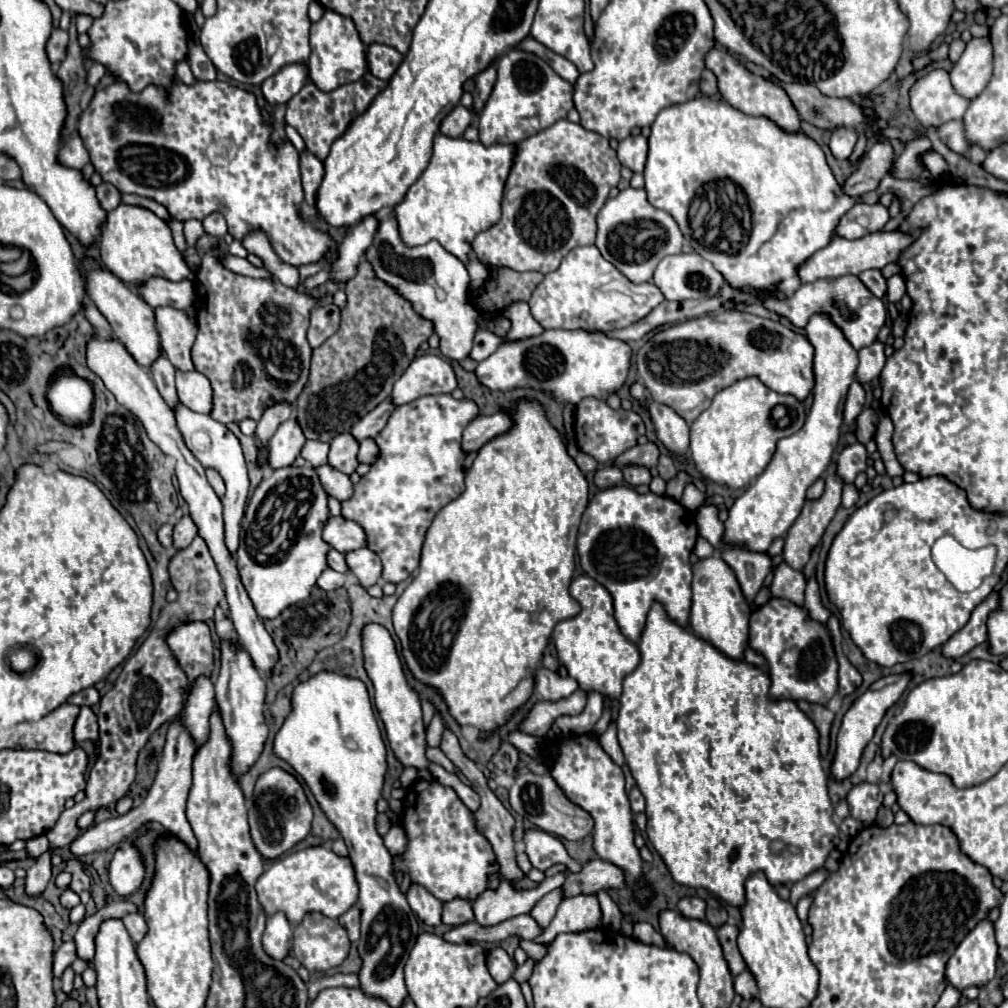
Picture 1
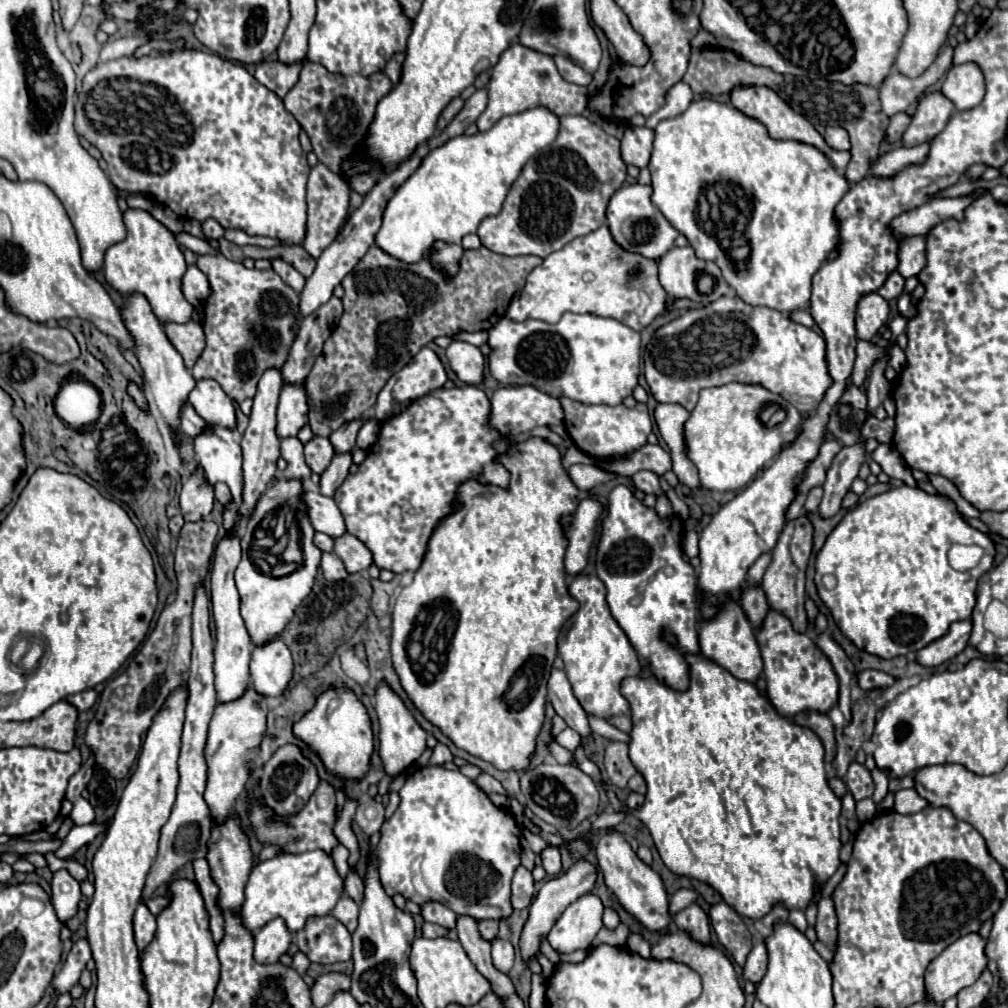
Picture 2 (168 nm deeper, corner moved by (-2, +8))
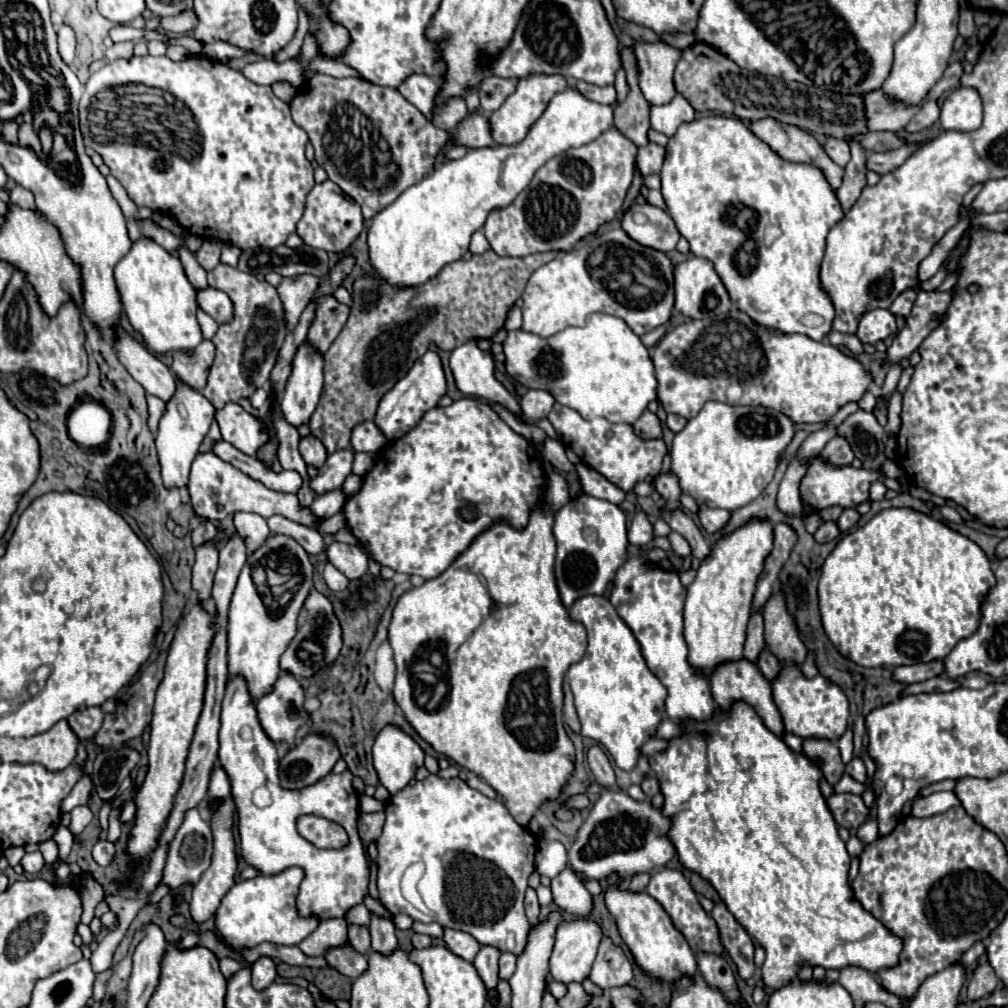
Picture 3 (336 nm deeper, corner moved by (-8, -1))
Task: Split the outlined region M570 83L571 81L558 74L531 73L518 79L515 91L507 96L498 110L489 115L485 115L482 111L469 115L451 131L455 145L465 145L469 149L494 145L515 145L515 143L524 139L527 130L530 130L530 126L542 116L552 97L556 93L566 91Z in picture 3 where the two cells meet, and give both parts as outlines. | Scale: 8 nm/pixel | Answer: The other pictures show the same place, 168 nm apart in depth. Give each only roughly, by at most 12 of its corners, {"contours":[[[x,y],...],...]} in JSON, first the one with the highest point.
{"contours":[[[531,73],[488,115],[495,145],[515,145],[571,81]],[[469,115],[451,131],[455,145],[494,146],[488,115]]]}

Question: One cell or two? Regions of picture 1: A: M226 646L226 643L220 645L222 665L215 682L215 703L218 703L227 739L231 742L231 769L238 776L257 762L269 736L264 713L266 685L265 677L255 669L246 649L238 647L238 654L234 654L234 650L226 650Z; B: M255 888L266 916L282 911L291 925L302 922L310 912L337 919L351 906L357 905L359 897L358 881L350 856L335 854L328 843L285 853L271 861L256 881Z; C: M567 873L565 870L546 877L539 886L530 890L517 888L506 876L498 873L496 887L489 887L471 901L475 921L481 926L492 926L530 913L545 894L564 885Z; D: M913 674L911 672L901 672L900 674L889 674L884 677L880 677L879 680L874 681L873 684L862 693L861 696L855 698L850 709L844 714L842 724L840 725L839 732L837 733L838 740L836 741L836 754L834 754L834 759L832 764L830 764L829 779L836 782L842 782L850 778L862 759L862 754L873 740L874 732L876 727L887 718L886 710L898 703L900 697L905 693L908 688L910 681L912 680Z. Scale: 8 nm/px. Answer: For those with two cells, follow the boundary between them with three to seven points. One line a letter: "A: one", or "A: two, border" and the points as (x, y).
A: one
B: one
C: one
D: one

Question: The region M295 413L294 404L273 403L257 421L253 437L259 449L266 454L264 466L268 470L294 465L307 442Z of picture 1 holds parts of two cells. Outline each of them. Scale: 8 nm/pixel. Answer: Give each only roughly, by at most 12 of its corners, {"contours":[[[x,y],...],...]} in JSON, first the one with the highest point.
{"contours":[[[273,403],[257,421],[253,435],[259,449],[282,422],[295,417],[295,405]],[[296,417],[268,442],[264,466],[294,465],[307,438]]]}

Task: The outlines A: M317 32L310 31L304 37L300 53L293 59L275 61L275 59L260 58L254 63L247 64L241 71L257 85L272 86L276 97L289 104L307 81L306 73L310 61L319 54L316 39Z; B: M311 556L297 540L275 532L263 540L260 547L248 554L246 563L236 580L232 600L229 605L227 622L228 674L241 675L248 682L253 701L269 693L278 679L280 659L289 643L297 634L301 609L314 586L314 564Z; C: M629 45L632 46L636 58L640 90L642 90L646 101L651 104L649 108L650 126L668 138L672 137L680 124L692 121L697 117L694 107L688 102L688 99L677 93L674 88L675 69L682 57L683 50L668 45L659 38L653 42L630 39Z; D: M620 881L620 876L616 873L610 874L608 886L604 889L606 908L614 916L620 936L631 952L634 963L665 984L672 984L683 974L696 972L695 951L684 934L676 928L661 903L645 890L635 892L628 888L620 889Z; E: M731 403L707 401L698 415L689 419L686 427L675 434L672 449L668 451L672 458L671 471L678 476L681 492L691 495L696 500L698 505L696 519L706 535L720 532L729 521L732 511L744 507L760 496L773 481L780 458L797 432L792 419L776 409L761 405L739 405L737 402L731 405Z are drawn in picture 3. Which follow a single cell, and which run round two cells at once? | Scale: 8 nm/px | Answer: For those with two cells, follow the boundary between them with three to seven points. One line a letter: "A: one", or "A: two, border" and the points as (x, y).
A: two, border (271, 85), (274, 82), (288, 82), (297, 89)
B: one
C: two, border (677, 93), (664, 104), (651, 105)
D: one
E: two, border (697, 503), (703, 502), (709, 507), (726, 508), (730, 512)

